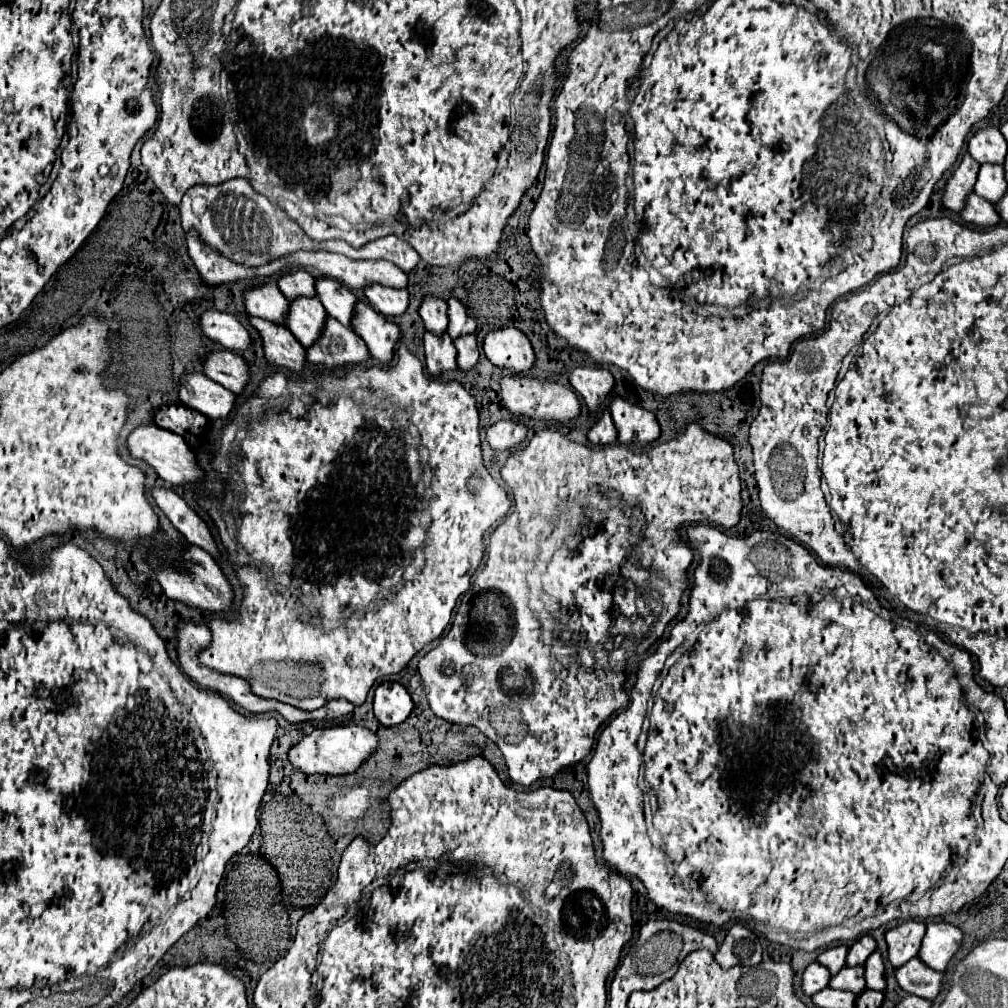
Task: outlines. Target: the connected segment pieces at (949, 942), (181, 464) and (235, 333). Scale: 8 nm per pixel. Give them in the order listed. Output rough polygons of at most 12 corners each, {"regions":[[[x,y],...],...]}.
{"regions":[[[929,922],[919,960],[945,972],[961,944],[961,930]],[[155,424],[127,438],[133,458],[169,484],[203,478],[185,440]],[[205,310],[203,336],[223,348],[245,350],[249,332],[233,314]]]}

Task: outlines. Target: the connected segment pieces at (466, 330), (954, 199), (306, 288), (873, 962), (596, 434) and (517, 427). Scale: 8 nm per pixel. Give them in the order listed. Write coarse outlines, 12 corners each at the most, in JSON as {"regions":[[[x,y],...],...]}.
{"regions":[[[455,296],[449,304],[451,338],[473,334],[477,324]],[[965,152],[947,180],[943,206],[959,212],[977,180],[979,162]],[[305,270],[285,272],[277,286],[287,300],[315,296],[315,278]],[[875,950],[865,960],[865,984],[869,990],[883,990],[885,968]],[[609,410],[589,428],[593,444],[613,444],[617,440]],[[499,420],[485,430],[495,450],[509,450],[523,442],[527,426]]]}

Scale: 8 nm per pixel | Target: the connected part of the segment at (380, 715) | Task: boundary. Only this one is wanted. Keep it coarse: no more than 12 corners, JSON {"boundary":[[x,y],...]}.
{"boundary":[[397,682],[375,688],[375,718],[401,724],[413,710],[409,692]]}

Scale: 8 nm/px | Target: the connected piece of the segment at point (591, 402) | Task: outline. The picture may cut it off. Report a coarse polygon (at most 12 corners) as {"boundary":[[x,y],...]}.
{"boundary":[[597,366],[571,370],[569,382],[597,410],[615,384]]}

